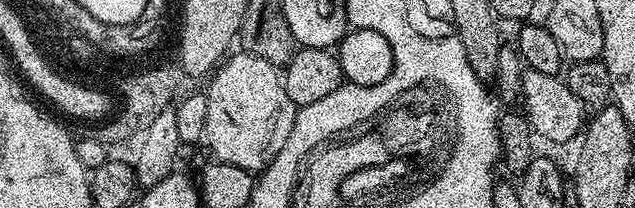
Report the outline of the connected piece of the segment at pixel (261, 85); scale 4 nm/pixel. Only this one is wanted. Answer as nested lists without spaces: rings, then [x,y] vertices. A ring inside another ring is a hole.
[[[234,52],[213,71],[209,82],[210,87],[205,87],[204,90],[207,98],[204,142],[210,145],[210,150],[214,153],[211,155],[219,162],[236,164],[236,168],[244,168],[251,172],[265,170],[272,164],[272,160],[276,160],[280,148],[284,148],[284,140],[292,136],[292,128],[296,124],[299,112],[299,107],[295,106],[292,100],[288,100],[288,92],[282,83],[279,67],[255,54]]]

